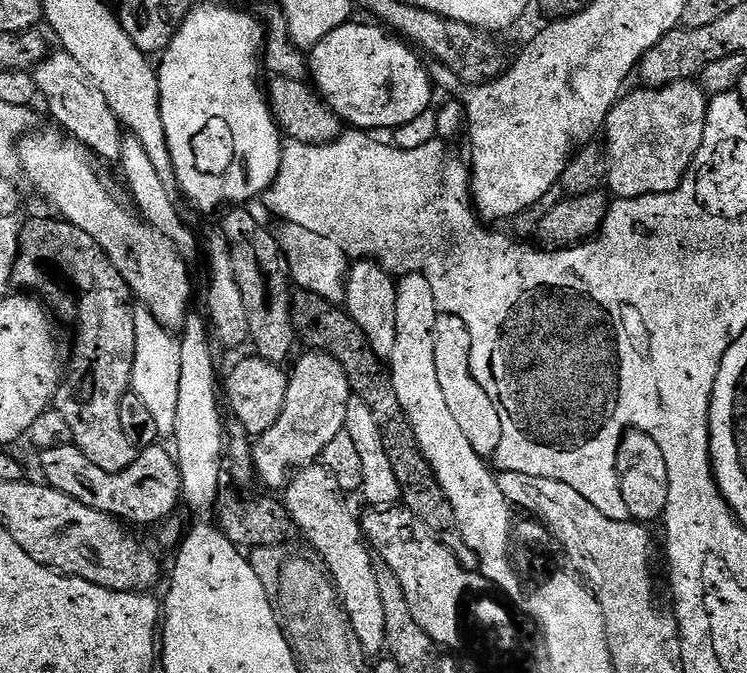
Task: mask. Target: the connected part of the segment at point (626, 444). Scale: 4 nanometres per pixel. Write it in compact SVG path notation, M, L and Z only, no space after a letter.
M629 430L624 433L618 446L616 459L615 487L618 500L624 503L629 517L636 522L659 521L668 505L670 478L666 470L666 458L660 449L660 441L650 438L650 434Z

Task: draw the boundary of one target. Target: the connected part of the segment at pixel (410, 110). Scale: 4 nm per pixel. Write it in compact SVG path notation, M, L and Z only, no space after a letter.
M349 22L338 26L322 42L310 50L310 80L321 98L325 100L345 125L356 130L376 130L388 128L395 130L404 123L413 122L423 111L431 109L432 80L419 60L417 49L409 46L399 35L393 34L387 27L376 22L356 24Z

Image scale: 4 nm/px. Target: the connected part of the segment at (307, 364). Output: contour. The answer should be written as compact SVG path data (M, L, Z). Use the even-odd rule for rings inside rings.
M315 350L305 353L290 368L288 389L278 418L261 436L255 437L252 444L252 467L268 490L283 489L293 472L323 457L326 442L344 431L346 406L354 398L350 382L333 356Z

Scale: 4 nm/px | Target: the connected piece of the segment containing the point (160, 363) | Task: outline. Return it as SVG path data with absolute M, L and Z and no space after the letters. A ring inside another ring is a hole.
M137 307L134 311L134 370L130 388L151 411L160 438L171 438L174 434L174 418L178 414L178 378L181 371L179 339L160 325L149 308Z

